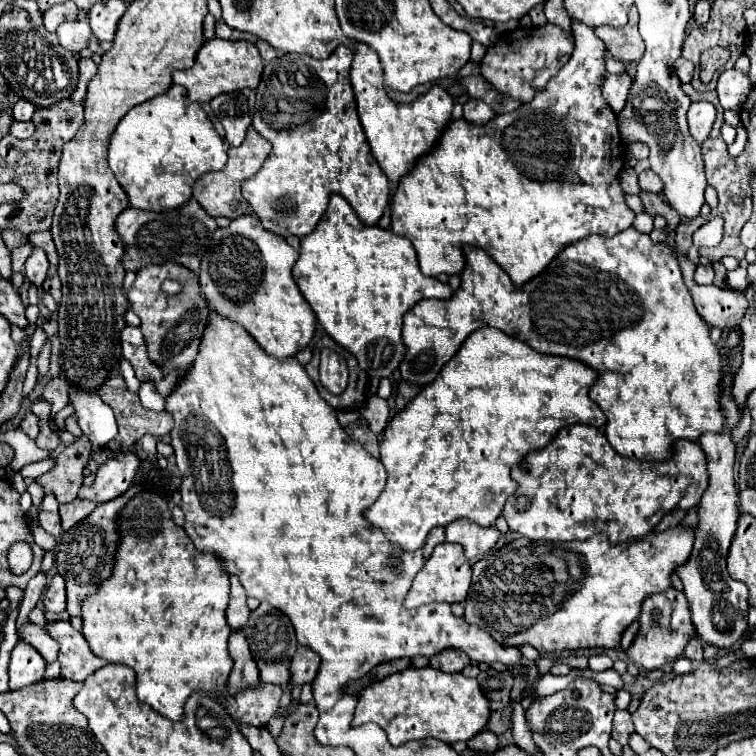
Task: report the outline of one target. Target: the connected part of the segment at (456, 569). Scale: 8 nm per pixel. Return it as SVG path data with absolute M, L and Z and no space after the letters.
M440 543L436 545L432 557L426 561L426 565L416 575L412 589L408 591L408 597L404 601L404 607L414 609L426 603L462 603L468 595L472 583L472 565L468 557L464 555L462 545L456 543Z

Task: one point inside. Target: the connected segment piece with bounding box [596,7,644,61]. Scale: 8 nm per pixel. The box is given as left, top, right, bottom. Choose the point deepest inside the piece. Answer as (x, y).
(625, 44)

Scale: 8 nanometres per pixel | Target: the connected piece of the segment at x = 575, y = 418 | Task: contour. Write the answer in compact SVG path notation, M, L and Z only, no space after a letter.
M482 327L478 331L474 331L466 341L464 345L460 347L460 351L456 353L456 357L440 371L440 377L428 385L420 395L416 395L410 405L396 413L392 417L392 421L388 423L386 431L384 431L384 441L380 443L380 461L382 465L386 467L386 473L388 473L388 481L386 481L386 487L382 491L382 495L376 499L376 503L366 511L366 519L380 527L388 539L392 543L396 543L398 547L404 547L406 551L416 551L416 549L422 549L424 543L426 543L426 535L430 533L430 529L442 525L446 527L448 523L456 521L456 519L470 519L474 523L478 523L480 527L488 527L488 525L494 525L494 521L500 517L502 513L502 507L506 503L506 499L512 495L512 491L516 491L516 483L512 481L510 477L510 471L514 465L522 463L524 457L530 453L530 451L538 451L538 449L544 449L552 439L554 435L558 433L558 429L566 427L566 425L574 425L574 423L582 423L582 425L592 425L592 427L602 427L606 421L604 421L604 415L600 411L600 407L596 407L596 403L588 397L590 393L590 387L594 385L594 381L598 379L598 373L584 365L582 361L576 361L576 359L568 359L568 357L554 357L554 355L544 355L544 353L538 353L538 351L532 351L526 343L520 343L518 339L512 339L508 335L504 335L500 329L492 329L492 327Z

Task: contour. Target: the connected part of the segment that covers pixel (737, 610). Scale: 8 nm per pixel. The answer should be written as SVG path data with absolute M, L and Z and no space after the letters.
M724 371L722 379L722 411L726 415L726 431L724 433L704 433L700 437L700 447L706 453L708 459L708 473L710 473L710 485L708 491L704 491L700 501L700 521L696 527L696 541L692 555L684 567L678 567L676 575L684 583L684 593L690 603L692 611L692 623L696 627L696 635L718 649L730 649L738 645L738 641L744 637L748 629L748 587L740 581L734 581L726 571L726 555L730 541L736 531L738 521L738 493L734 487L734 453L736 445L730 439L732 429L740 423L740 411L736 403L732 403L730 387L732 379L728 379L728 371Z

